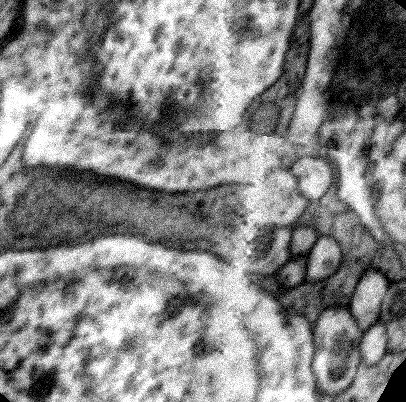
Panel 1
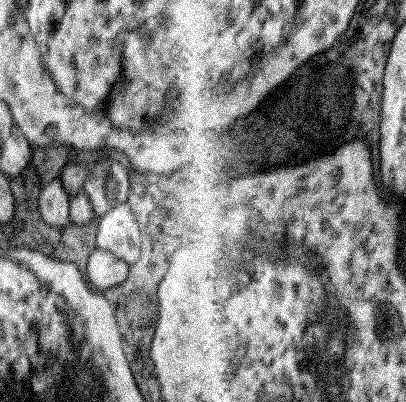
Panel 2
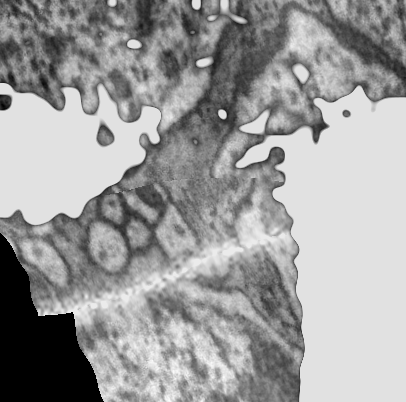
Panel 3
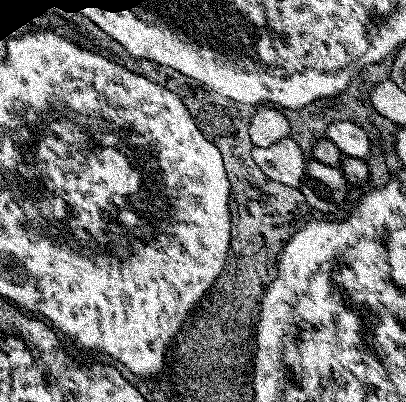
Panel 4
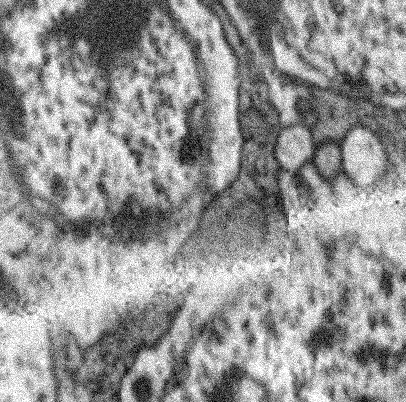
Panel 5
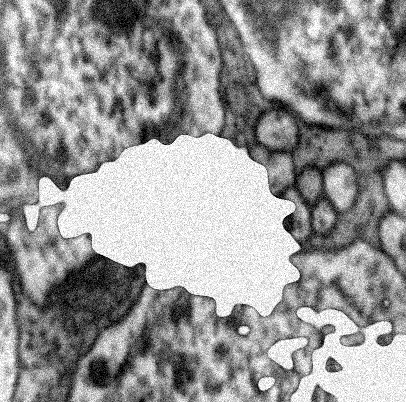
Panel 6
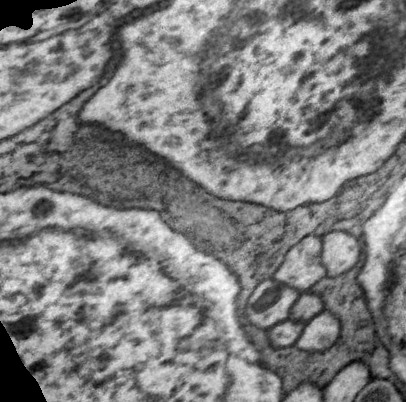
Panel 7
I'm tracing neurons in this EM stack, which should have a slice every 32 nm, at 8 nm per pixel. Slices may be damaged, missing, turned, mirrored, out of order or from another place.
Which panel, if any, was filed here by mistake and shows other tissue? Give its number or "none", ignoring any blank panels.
none

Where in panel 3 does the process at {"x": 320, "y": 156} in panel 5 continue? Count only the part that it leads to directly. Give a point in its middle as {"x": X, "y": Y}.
{"x": 137, "y": 235}

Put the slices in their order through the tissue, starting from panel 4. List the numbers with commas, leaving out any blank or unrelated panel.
4, 2, 1, 7, 6, 3, 5

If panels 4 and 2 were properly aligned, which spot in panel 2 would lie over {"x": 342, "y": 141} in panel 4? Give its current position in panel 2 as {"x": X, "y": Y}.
{"x": 63, "y": 209}

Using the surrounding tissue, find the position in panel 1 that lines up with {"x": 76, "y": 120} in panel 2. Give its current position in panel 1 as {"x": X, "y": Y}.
{"x": 258, "y": 318}

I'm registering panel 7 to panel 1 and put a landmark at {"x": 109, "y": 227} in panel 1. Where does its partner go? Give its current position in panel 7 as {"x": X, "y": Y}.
{"x": 142, "y": 202}

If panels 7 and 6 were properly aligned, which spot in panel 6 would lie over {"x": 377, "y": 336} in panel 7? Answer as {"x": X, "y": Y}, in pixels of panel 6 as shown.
{"x": 366, "y": 135}

